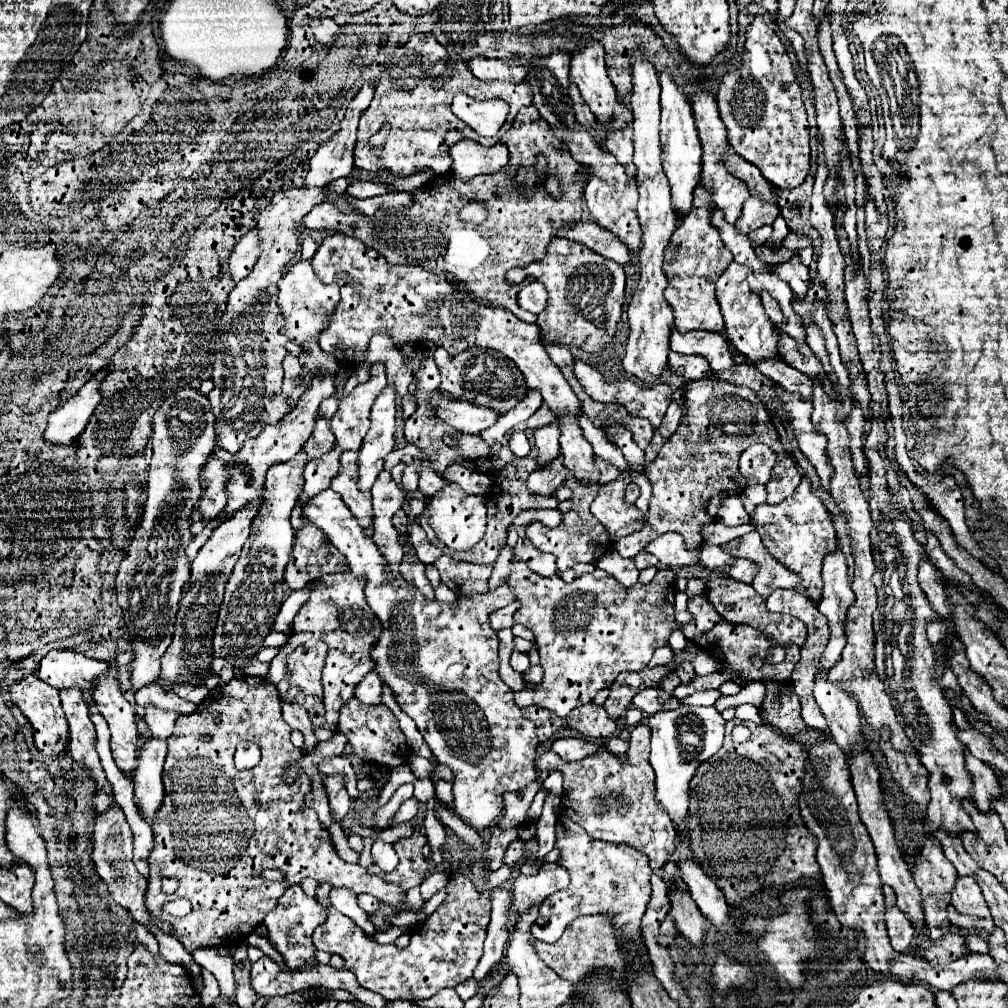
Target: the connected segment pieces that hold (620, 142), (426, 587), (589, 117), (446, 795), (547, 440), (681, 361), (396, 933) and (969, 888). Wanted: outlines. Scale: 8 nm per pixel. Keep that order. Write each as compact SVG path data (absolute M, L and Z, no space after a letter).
M625 124L621 130L607 132L605 136L605 148L617 156L619 164L625 166L625 172L629 176L635 176L635 166L633 166L633 128L631 124Z
M403 560L403 564L401 564L403 570L401 570L401 572L403 572L403 576L405 576L417 590L421 590L421 594L423 594L425 598L435 600L433 588L431 588L431 584L429 584L429 580L427 580L427 576L425 576L425 570L419 568L419 566L421 566L421 562L417 562L417 564L409 564L409 562Z
M573 82L569 84L569 96L571 96L571 100L573 100L573 110L575 110L577 122L581 122L581 124L593 124L593 122L595 122L595 116L593 116L593 112L589 110L587 102L581 98L577 86L573 86Z
M431 776L433 784L435 784L435 794L441 802L445 802L449 808L453 806L453 792L451 792L451 786L447 782L441 782L437 776Z
M549 424L549 426L535 430L535 446L539 450L539 456L537 456L539 468L547 466L559 456L559 434L561 432L557 424Z
M669 352L669 366L675 374L681 374L687 380L701 380L707 374L713 374L709 370L709 362L705 362L705 358L701 358L699 354L677 354L677 352Z
M391 926L391 928L387 928L387 930L377 930L375 936L373 936L373 940L379 942L379 944L393 944L393 942L395 942L401 934L405 934L405 932L407 932L407 928Z
M957 876L957 882L951 890L951 904L961 912L961 914L971 914L971 916L989 916L989 906L971 876Z

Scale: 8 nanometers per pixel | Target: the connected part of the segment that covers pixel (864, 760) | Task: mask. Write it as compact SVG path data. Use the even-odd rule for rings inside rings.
M869 748L865 750L865 754L857 754L853 752L853 762L851 762L851 782L853 782L853 788L855 788L855 796L857 796L857 802L859 802L859 814L861 814L861 820L873 840L873 846L875 846L875 854L877 854L877 866L879 866L879 874L881 874L881 880L883 884L889 884L895 894L897 894L897 906L907 914L907 918L911 920L913 926L921 928L925 922L923 922L923 908L921 908L921 898L919 898L919 890L911 878L911 872L909 872L909 864L905 860L905 856L901 854L897 842L895 842L895 836L893 836L893 826L891 826L891 820L889 820L889 814L885 810L885 804L883 804L883 794L881 794L881 786L879 786L879 770L875 766L875 762L871 760L871 752Z

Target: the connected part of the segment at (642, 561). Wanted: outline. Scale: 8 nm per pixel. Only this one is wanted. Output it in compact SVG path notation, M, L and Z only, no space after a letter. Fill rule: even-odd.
M641 550L641 552L635 556L635 562L637 562L637 568L639 568L639 570L649 568L649 566L657 566L657 564L659 564L659 560L657 560L653 554L645 552L645 550Z

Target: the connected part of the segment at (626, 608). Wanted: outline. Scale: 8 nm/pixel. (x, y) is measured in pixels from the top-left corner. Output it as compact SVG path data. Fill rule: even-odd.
M523 562L513 564L511 570L507 584L521 604L513 618L535 634L543 666L541 684L515 692L515 704L521 708L535 704L563 718L573 708L589 704L597 690L609 688L619 672L647 668L653 652L667 644L675 628L681 628L673 616L675 574L669 568L659 570L651 584L637 582L631 588L621 586L599 568L571 584L563 582L557 574L549 578L539 576ZM593 574L601 582L593 582Z

